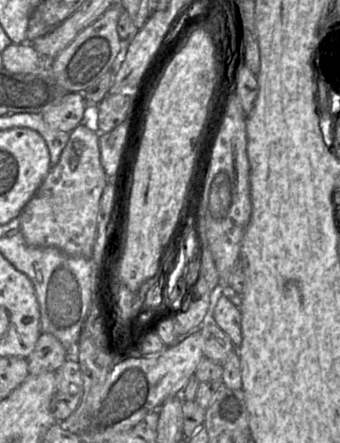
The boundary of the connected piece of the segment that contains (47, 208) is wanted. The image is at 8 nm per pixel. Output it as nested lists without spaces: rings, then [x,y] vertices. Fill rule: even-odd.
[[[79,124],[70,133],[60,159],[21,211],[20,225],[26,243],[54,247],[67,255],[90,258],[97,233],[100,199],[108,184],[101,165],[99,133]]]

